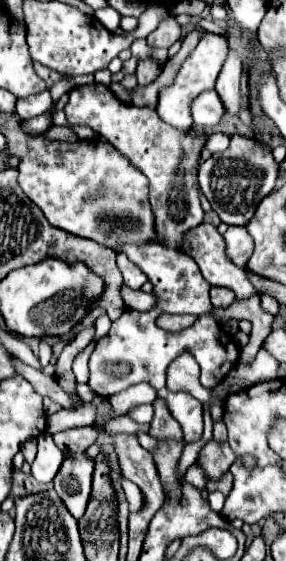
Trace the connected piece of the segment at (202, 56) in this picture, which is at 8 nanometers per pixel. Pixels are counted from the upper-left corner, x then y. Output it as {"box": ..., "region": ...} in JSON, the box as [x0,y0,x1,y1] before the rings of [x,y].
{"box":[157,33,229,131],"region":[[[203,33],[199,45],[193,49],[193,53],[187,57],[187,61],[181,65],[181,71],[179,71],[179,77],[175,77],[175,83],[167,89],[163,89],[163,93],[159,93],[159,105],[157,105],[157,113],[159,117],[181,129],[181,131],[187,131],[193,127],[193,121],[191,121],[191,113],[189,113],[189,103],[191,103],[191,97],[197,95],[197,91],[205,91],[215,89],[215,81],[221,73],[221,67],[223,67],[223,61],[227,59],[227,51],[229,51],[229,43],[227,43],[227,37],[225,35],[217,35],[217,33]]]}

